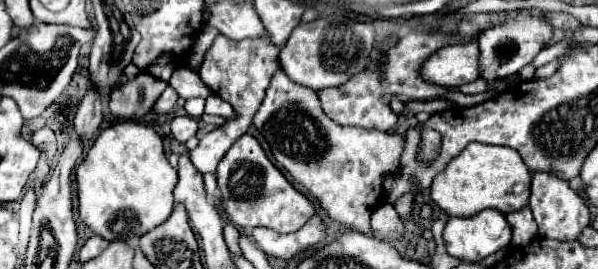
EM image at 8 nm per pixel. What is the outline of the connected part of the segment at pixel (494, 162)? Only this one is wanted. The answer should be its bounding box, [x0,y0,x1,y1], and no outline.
[430,142,532,216]

